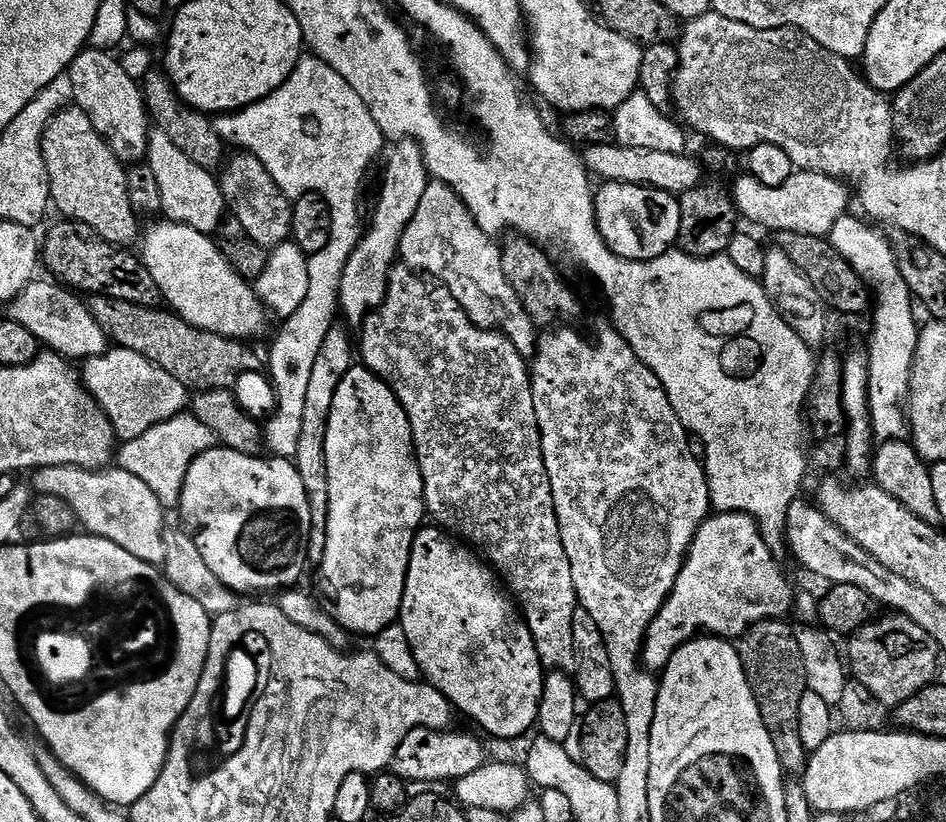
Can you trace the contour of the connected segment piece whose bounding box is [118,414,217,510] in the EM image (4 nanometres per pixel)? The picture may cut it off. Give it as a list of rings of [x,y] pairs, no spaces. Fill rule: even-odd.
[[[181,414],[146,429],[136,440],[123,441],[118,448],[118,464],[130,474],[142,478],[162,507],[174,510],[179,507],[180,490],[189,464],[216,443],[216,435],[206,430],[196,416]]]

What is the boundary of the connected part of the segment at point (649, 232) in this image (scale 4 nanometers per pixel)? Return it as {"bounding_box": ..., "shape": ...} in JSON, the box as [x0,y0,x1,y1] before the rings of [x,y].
{"bounding_box":[594,174,680,256],"shape":[[[608,174],[603,178],[605,180],[595,189],[594,199],[596,218],[609,243],[626,256],[653,256],[656,252],[665,251],[672,244],[676,227],[680,221],[680,204],[677,193],[659,188],[657,184],[647,184],[644,180],[635,180],[625,176]]]}

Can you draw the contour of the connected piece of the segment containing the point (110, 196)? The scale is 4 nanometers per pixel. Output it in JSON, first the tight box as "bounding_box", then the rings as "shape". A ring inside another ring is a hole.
{"bounding_box":[42,106,142,246],"shape":[[[69,106],[50,118],[42,134],[42,154],[48,171],[50,200],[61,217],[90,226],[106,242],[117,246],[137,243],[142,227],[126,190],[125,165],[94,130],[81,108]]]}

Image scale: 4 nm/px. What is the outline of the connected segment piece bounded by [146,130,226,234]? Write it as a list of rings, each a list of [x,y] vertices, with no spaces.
[[[156,130],[148,137],[148,155],[146,163],[154,170],[158,180],[158,194],[162,194],[162,212],[171,223],[185,224],[205,234],[215,233],[220,219],[226,216],[224,196],[220,193],[217,177],[211,171],[186,158],[166,134]]]

